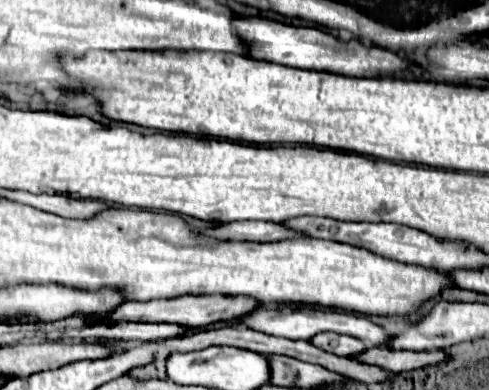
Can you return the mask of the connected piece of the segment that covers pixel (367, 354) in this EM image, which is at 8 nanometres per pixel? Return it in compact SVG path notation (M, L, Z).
M370 347L358 355L352 355L352 359L366 363L366 365L376 365L390 373L400 373L400 371L412 371L412 369L420 369L424 365L440 363L446 359L446 353L442 353L442 351L416 353L416 351L392 351L386 347Z

